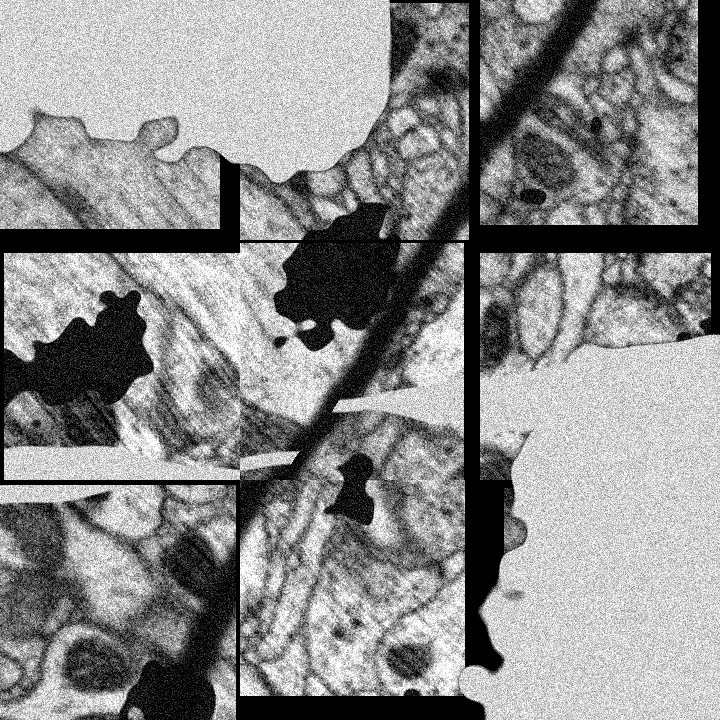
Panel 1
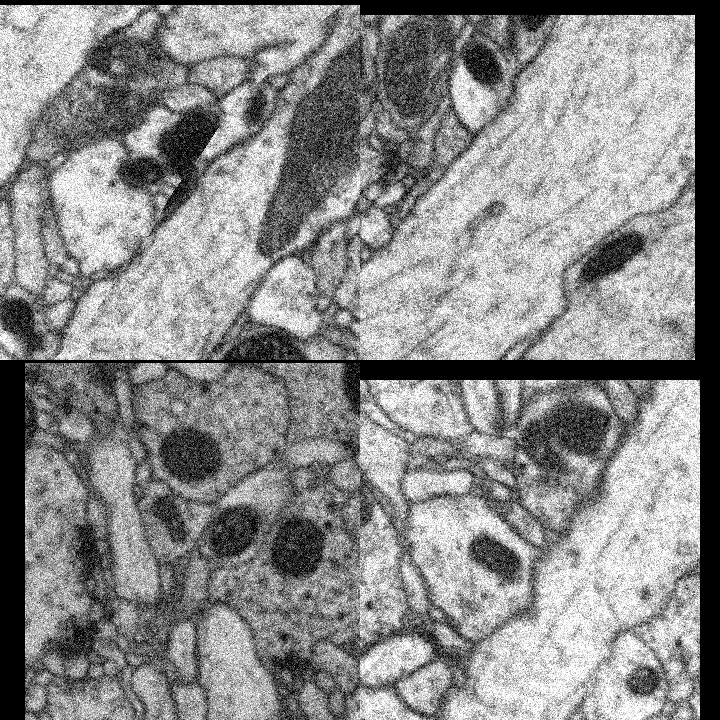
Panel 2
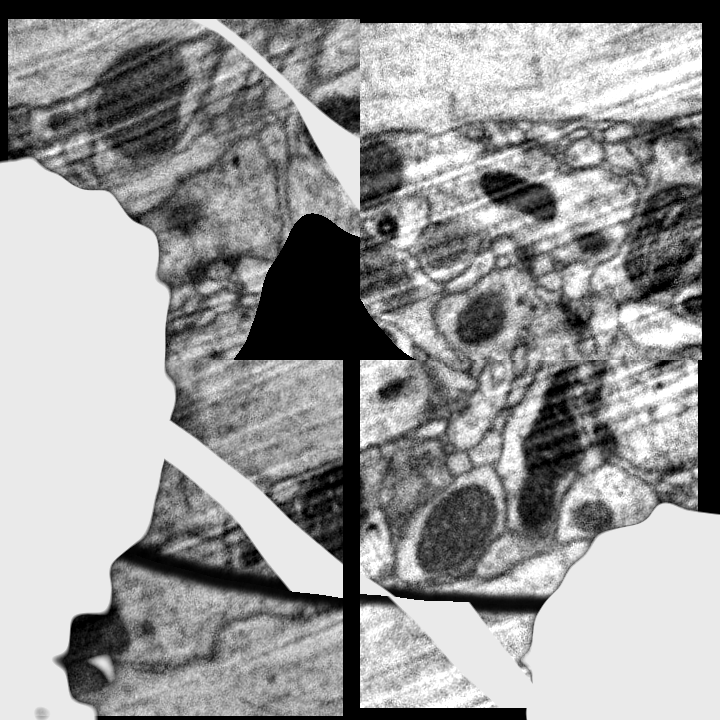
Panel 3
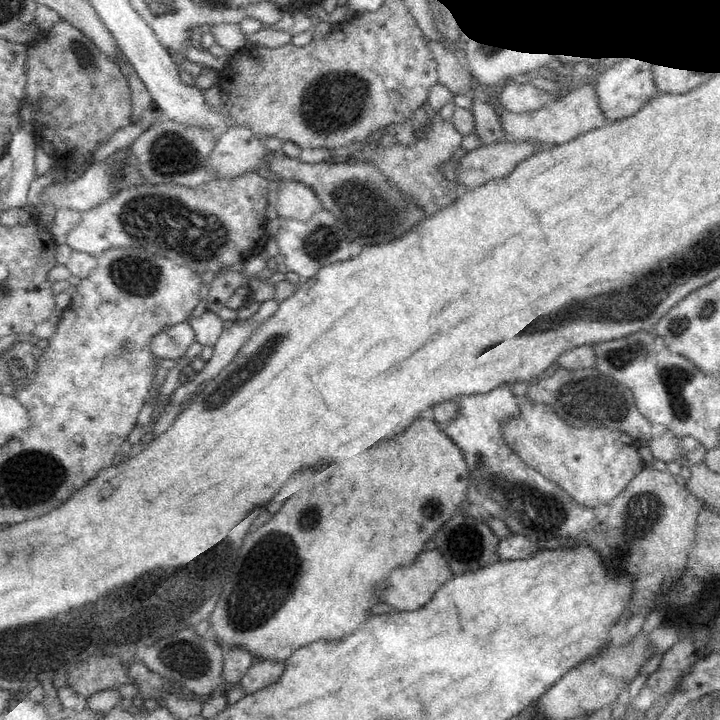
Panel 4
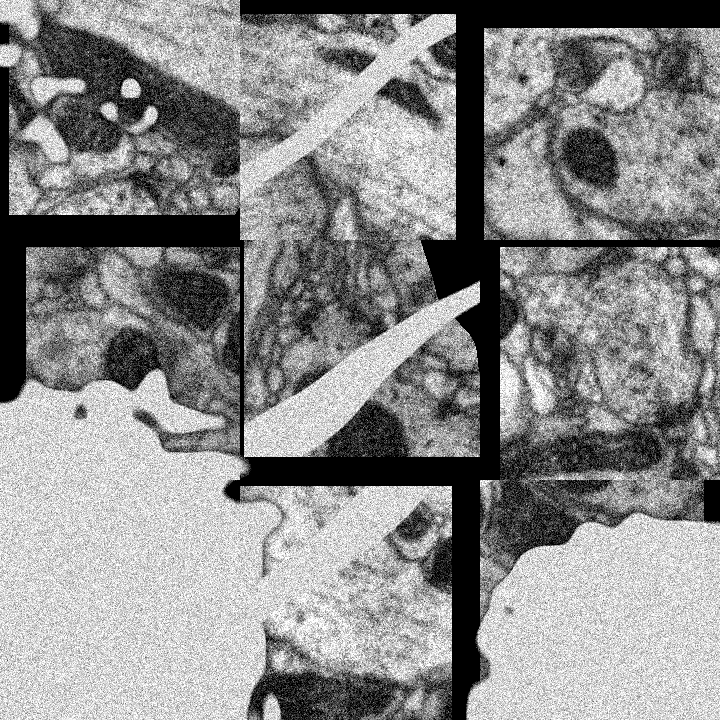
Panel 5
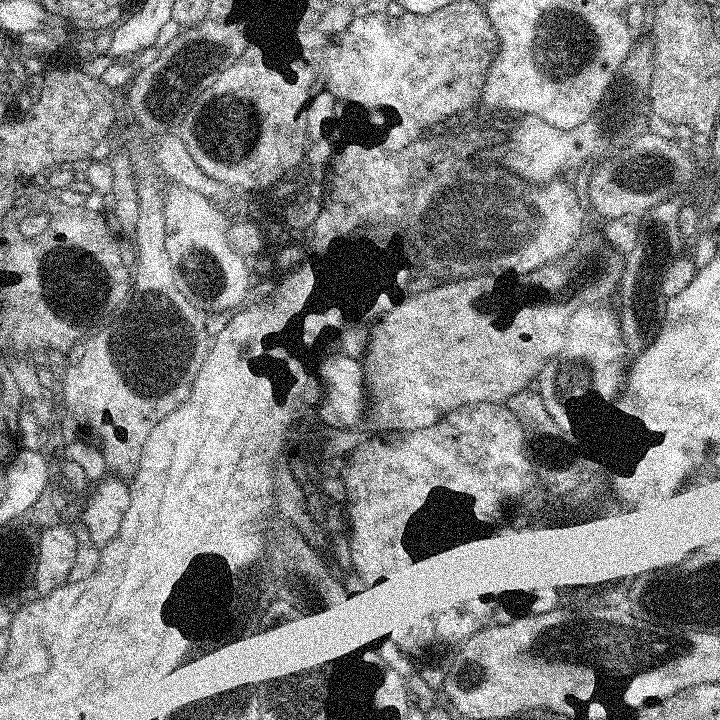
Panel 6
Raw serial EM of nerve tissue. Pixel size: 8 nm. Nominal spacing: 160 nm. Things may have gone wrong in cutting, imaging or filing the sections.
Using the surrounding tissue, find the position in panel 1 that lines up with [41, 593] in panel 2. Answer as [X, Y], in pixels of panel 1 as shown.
[685, 195]

